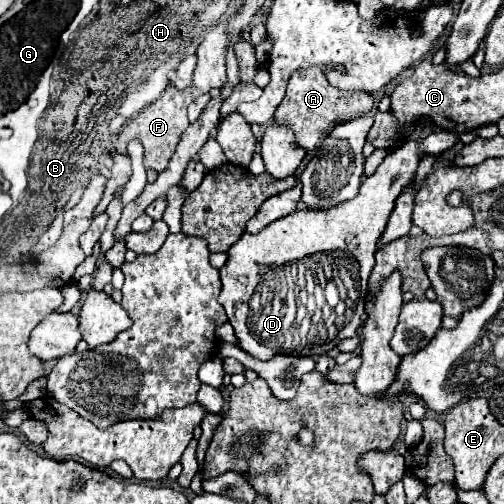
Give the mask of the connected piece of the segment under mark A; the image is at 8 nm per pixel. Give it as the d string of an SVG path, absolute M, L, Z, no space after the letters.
M309 66L299 72L293 72L289 84L287 84L287 94L283 102L279 104L275 112L275 122L277 124L291 124L297 144L305 150L317 148L335 128L335 124L341 124L343 120L349 120L351 116L365 116L373 110L373 96L367 92L343 92L335 86L329 84L327 80L327 66Z

